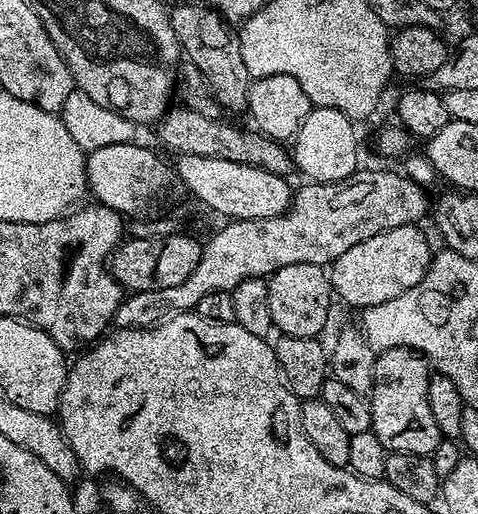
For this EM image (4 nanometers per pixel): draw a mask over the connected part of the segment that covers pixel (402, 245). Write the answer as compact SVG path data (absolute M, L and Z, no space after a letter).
M419 225L393 227L388 233L378 233L365 239L365 243L357 243L357 247L349 247L345 255L329 266L334 296L362 311L377 303L397 299L397 295L405 295L409 287L415 287L421 281L431 265L433 248L421 230Z

